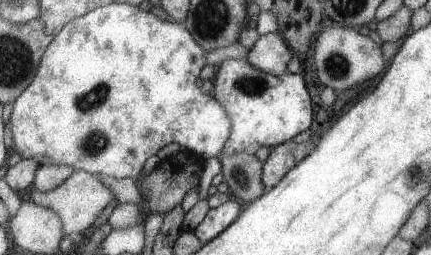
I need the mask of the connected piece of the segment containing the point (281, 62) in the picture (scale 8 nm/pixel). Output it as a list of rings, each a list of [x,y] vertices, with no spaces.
[[[277,31],[262,35],[249,50],[248,62],[266,74],[281,75],[290,62],[288,43]]]

